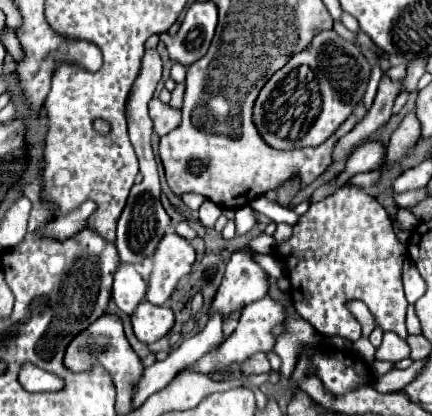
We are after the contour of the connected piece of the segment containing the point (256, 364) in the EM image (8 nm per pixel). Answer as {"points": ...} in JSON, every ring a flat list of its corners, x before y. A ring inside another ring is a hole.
{"points":[[256,354,252,356,252,360,248,364,244,364,244,368,240,368,244,374,266,374,270,372,270,362,266,354]]}

